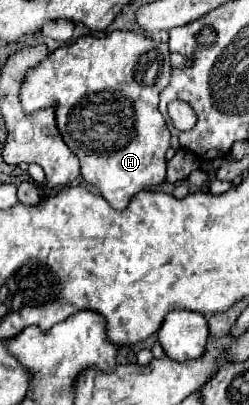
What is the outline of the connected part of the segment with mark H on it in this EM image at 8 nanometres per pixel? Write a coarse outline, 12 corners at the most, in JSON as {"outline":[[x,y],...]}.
{"outline":[[83,35],[29,69],[113,209],[165,181],[169,45]]}

